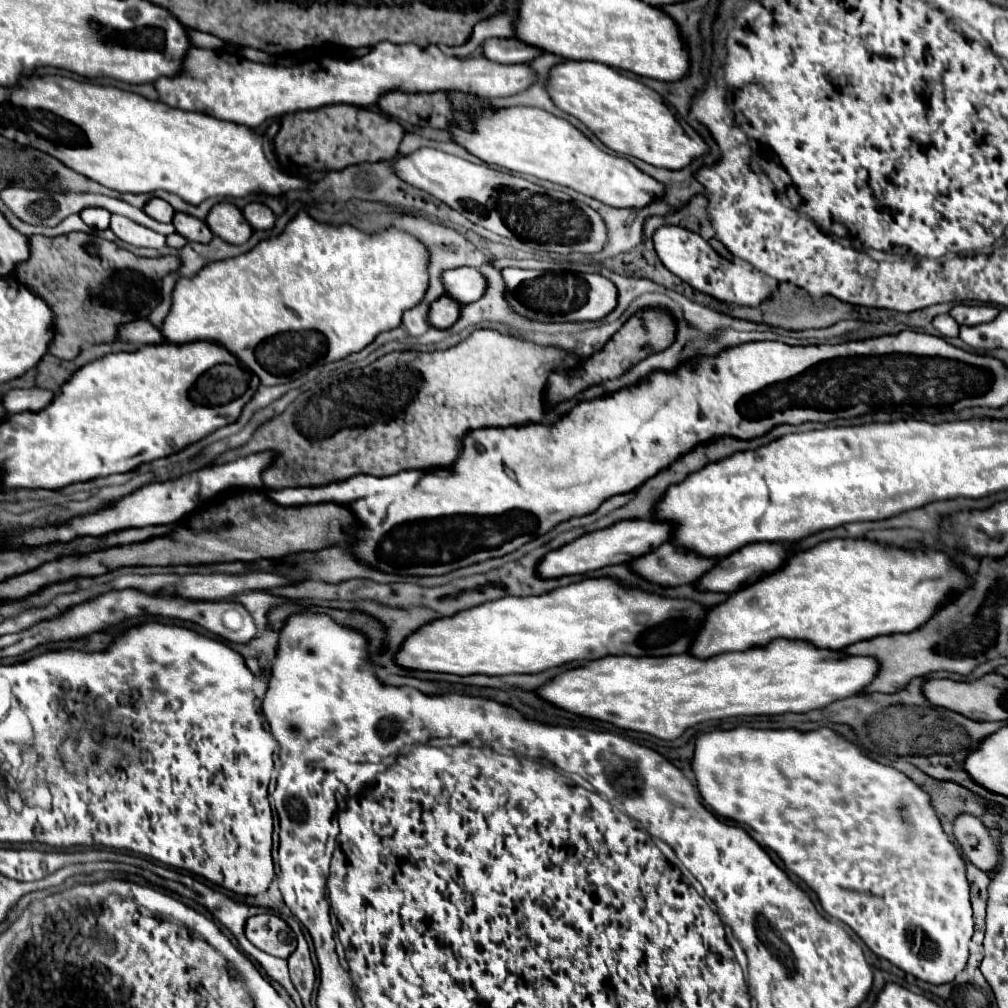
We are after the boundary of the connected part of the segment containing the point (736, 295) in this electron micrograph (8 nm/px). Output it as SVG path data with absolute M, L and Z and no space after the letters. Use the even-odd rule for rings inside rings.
M664 225L658 227L654 233L654 249L660 257L660 261L682 281L690 283L694 289L712 295L720 301L726 303L736 303L736 305L748 305L748 307L756 307L760 301L764 301L768 297L766 285L762 281L762 273L754 267L750 267L750 263L734 263L728 261L724 257L720 257L698 233L688 231L684 227L676 227L676 225Z

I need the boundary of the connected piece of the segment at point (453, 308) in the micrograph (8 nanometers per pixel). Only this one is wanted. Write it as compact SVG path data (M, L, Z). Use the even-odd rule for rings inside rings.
M442 295L442 299L434 301L434 307L430 309L430 323L438 329L448 329L458 321L460 309L462 303L458 303L450 295Z

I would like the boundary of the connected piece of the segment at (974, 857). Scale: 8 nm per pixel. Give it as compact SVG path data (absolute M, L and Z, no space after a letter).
M966 813L960 815L954 821L954 837L970 863L982 871L994 871L998 865L998 849L980 819Z

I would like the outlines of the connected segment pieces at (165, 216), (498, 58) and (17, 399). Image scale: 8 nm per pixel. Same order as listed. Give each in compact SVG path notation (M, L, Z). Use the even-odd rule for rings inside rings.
M150 199L146 205L144 205L144 211L146 215L150 215L152 219L156 221L162 221L162 223L170 223L172 217L174 217L174 209L170 207L170 203L162 201L162 199Z
M486 39L484 45L484 57L494 63L524 63L532 61L536 55L540 55L540 49L534 49L518 39Z
M32 387L32 389L12 389L2 397L2 403L8 413L24 413L24 411L42 411L54 399L54 391Z

